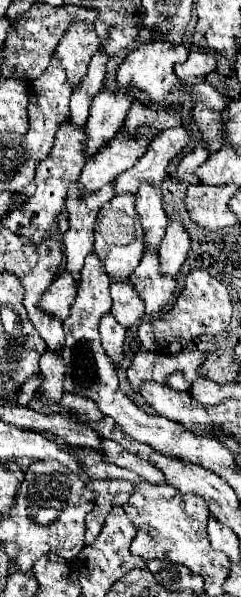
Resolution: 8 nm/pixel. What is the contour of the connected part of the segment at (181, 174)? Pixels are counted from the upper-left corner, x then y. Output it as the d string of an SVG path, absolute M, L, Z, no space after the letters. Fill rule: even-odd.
M198 144L194 148L194 152L188 152L176 166L176 178L188 186L192 184L200 184L200 180L194 176L194 168L198 168L198 164L202 164L208 158L208 150L204 144Z

